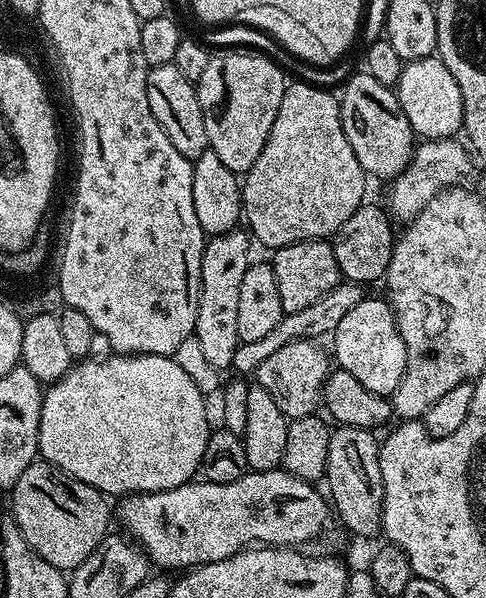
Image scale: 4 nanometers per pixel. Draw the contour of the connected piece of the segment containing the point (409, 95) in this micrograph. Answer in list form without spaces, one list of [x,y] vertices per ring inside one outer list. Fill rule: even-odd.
[[[439,56],[407,62],[394,88],[402,111],[406,111],[406,119],[410,119],[410,127],[417,138],[443,141],[455,138],[463,130],[462,91],[458,91],[454,75],[450,75],[446,63],[442,63]]]

